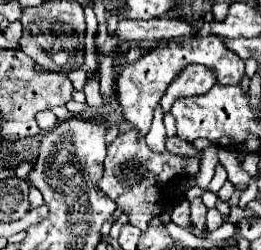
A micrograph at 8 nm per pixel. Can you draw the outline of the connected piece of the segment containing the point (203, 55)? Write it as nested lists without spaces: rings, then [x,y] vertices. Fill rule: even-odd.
[[[215,34],[193,36],[189,40],[161,42],[157,48],[147,50],[135,62],[125,62],[125,54],[119,50],[113,50],[113,58],[115,58],[117,72],[119,72],[115,78],[115,90],[119,96],[119,104],[121,104],[125,120],[139,132],[139,138],[145,138],[145,134],[149,132],[157,102],[165,94],[173,78],[177,78],[185,66],[201,64],[201,66],[211,68],[219,84],[241,84],[245,76],[245,62],[233,50],[225,46],[221,36],[215,36]]]

